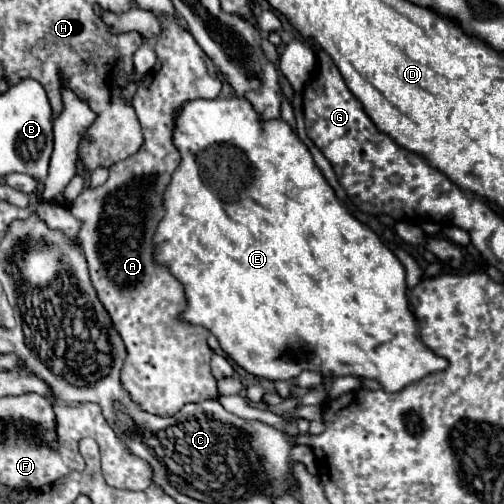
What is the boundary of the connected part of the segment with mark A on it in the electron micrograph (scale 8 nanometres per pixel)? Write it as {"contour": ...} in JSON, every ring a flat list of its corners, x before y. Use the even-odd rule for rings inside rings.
{"contour":[[178,22,164,24,160,38,156,42,156,56,158,56,158,60,156,60,154,68,138,84,138,90,132,100,132,106,136,110,136,116,140,120,142,134,144,134,142,148,136,154,132,154,130,158,110,166,108,180,102,186,86,188,70,204,70,214,76,220,80,220,78,240,84,250,84,256,88,260,92,284,128,350,128,356,126,356,126,362,122,368,122,384,130,392,132,400,138,402,146,412,170,416,170,414,176,414,180,410,180,406,184,406,186,402,202,402,202,400,218,398,216,378,212,376,212,370,210,370,212,350,206,342,210,336,210,330,204,326,184,322,180,318,180,314,188,308,184,284,178,278,174,278,174,274,168,270,168,266,156,262,154,234,166,212,164,210,164,192,172,180,174,170,180,166,180,152,172,140,176,118,178,118,182,106,190,100,218,98,222,82,218,80,218,72,216,72,214,64,210,62,210,58,194,42,192,34,188,30,184,30]]}

